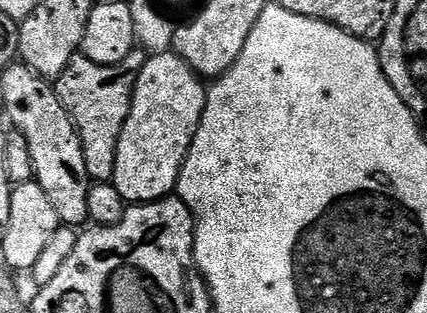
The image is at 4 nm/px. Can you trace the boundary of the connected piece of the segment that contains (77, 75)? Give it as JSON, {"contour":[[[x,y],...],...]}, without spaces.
{"contour":[[[136,49],[116,65],[96,65],[96,61],[88,61],[88,57],[79,53],[56,80],[58,97],[80,133],[80,145],[84,145],[84,165],[88,168],[91,184],[113,180],[120,133],[124,133],[124,121],[128,121],[128,113],[132,109],[134,86],[147,58],[146,51]]]}

